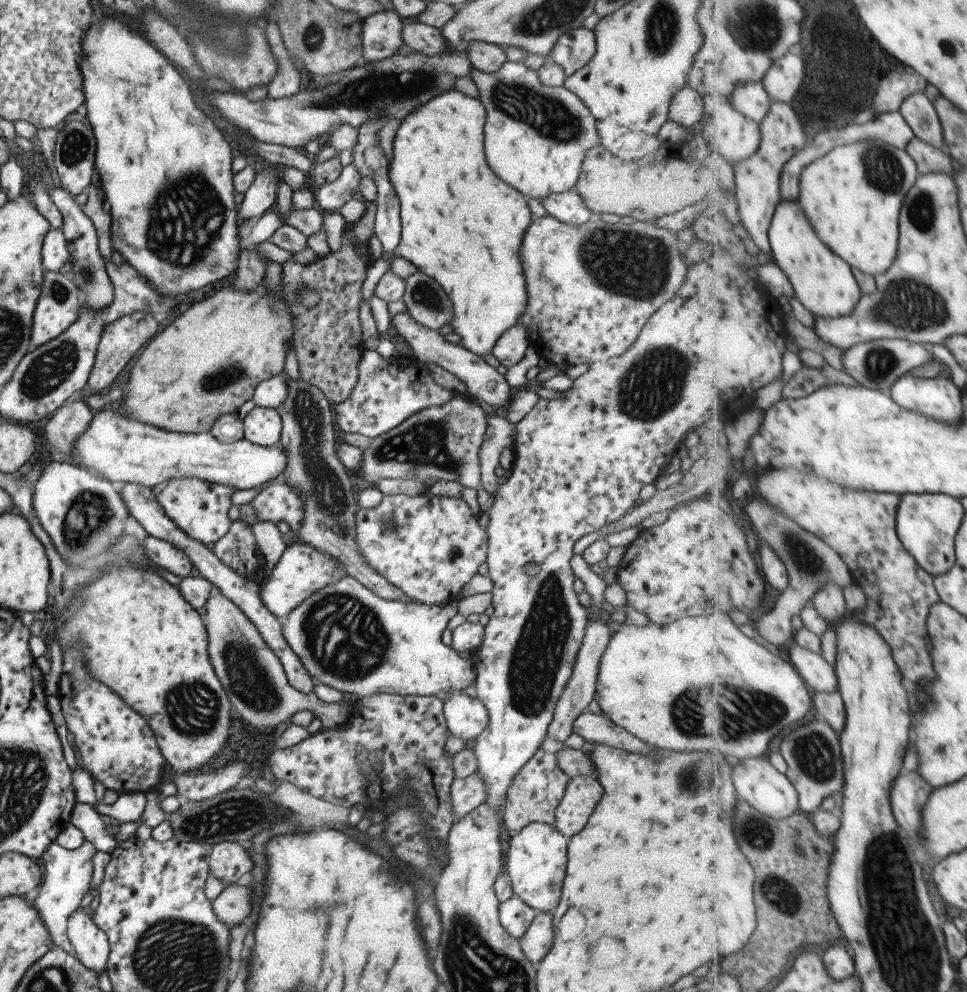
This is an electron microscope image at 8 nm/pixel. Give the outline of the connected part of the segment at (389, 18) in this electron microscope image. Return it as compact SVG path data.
M387 7L363 18L359 64L381 62L383 58L395 55L403 43L400 37L403 21L395 11Z

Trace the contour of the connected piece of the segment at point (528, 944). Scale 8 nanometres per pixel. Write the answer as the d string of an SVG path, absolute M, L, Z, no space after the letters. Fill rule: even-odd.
M549 912L536 913L527 928L527 932L523 934L523 938L518 940L521 952L525 958L532 962L540 962L547 954L549 946L551 946L551 916Z

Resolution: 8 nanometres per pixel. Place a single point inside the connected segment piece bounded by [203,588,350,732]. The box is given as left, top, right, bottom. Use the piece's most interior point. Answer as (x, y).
(252, 678)

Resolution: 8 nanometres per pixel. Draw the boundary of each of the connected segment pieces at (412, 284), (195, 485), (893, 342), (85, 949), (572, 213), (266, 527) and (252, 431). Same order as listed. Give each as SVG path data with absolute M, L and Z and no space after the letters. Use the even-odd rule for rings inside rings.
M416 271L404 281L403 304L415 322L434 331L451 322L451 302L435 280Z
M167 478L165 482L151 486L149 490L153 498L157 498L157 506L161 506L161 512L173 522L173 526L179 528L189 540L195 540L201 546L212 546L230 526L228 512L232 505L231 495L237 491L235 488L221 486L215 482L209 484L199 478Z
M879 339L856 344L853 348L843 352L841 363L844 372L861 386L889 392L899 378L910 374L911 370L921 368L925 364L933 364L935 356L925 348L924 343L914 343L907 339Z
M77 906L67 918L66 935L69 938L75 958L95 974L106 970L109 947L106 936L95 926L88 910Z
M571 189L541 198L545 213L559 222L579 226L585 224L593 213L585 206L581 196Z
M256 521L250 526L255 542L263 556L263 574L269 576L271 570L286 548L287 539L279 533L273 522Z
M254 406L242 419L245 440L263 448L278 444L281 427L278 412L270 408Z

